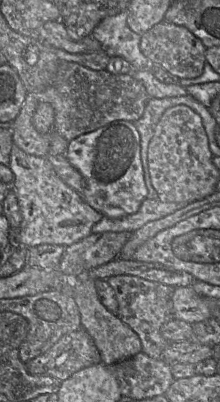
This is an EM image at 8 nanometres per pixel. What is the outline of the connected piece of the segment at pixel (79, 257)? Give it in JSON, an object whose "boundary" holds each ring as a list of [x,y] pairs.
{"boundary":[[[132,232],[91,233],[89,236],[67,246],[59,270],[66,277],[89,272],[118,258]]]}

